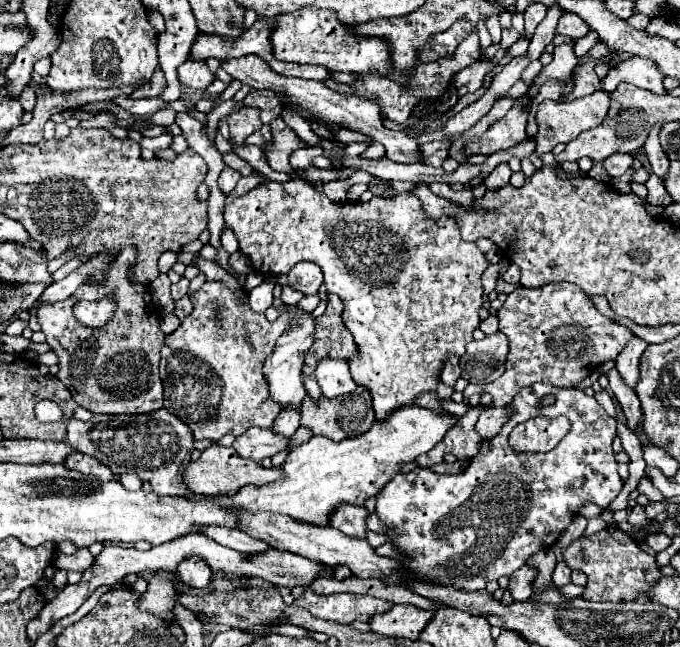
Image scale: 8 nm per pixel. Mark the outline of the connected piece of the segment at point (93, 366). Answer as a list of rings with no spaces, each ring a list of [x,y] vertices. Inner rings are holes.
[[[124,248],[102,282],[84,282],[70,298],[58,304],[38,304],[38,324],[46,334],[46,342],[60,358],[58,378],[72,390],[76,402],[92,414],[148,414],[162,408],[158,362],[164,334],[160,332],[150,288],[130,280],[136,256],[136,248]],[[108,294],[116,296],[118,308],[104,328],[86,328],[74,318],[72,306],[78,300],[98,300]]]

